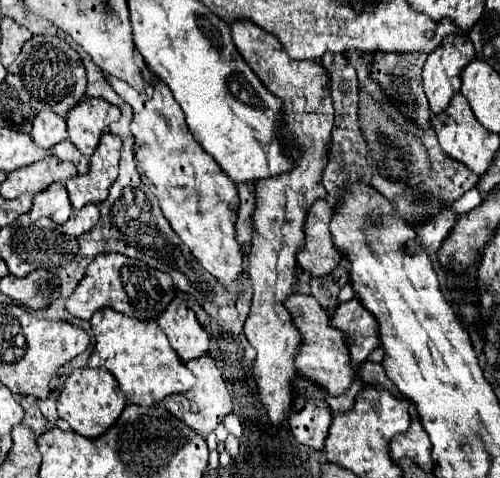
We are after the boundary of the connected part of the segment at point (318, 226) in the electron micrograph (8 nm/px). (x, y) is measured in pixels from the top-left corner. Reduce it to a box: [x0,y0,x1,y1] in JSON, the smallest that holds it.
[296,200,342,276]

